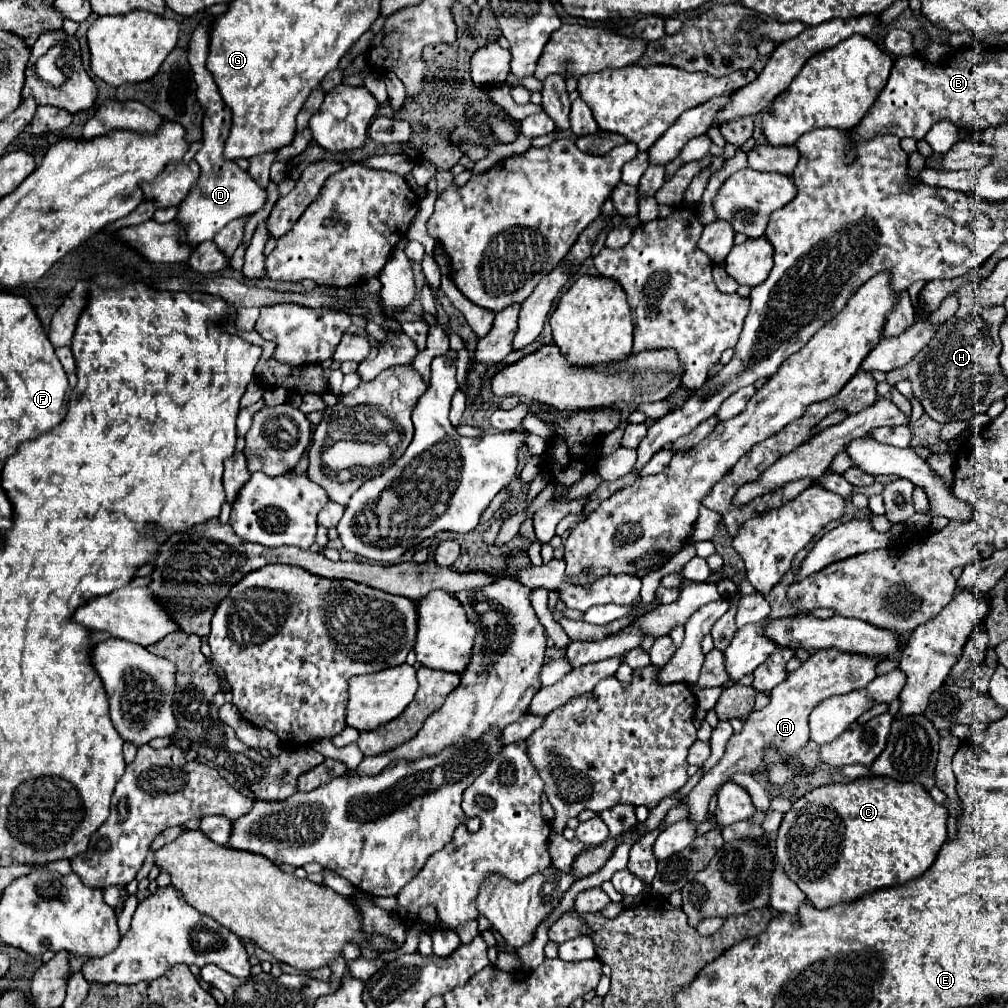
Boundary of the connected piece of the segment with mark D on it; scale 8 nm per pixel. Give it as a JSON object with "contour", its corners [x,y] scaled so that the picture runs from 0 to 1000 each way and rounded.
{"contour":[[[207,19],[199,23],[199,27],[193,29],[191,39],[188,43],[188,63],[193,74],[195,82],[195,98],[203,110],[201,118],[201,146],[195,150],[193,160],[199,166],[199,178],[189,188],[188,195],[178,203],[178,213],[174,219],[180,219],[186,223],[186,237],[191,243],[197,243],[199,239],[211,237],[211,233],[221,227],[227,219],[243,213],[243,211],[255,211],[265,201],[265,188],[257,186],[251,176],[245,174],[233,160],[223,160],[221,148],[223,138],[229,128],[229,108],[223,104],[223,100],[217,94],[217,88],[209,76],[209,72],[203,66],[207,51]]]}

